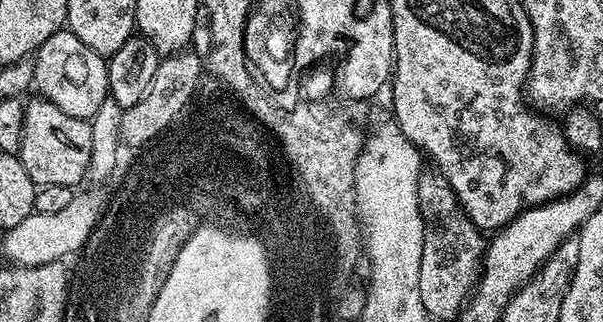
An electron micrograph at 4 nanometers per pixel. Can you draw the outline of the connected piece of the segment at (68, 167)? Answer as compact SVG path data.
M35 96L32 102L28 101L24 108L24 124L21 132L20 148L17 157L25 172L34 180L36 187L40 186L70 186L78 187L79 181L88 177L90 168L90 153L93 152L93 136L91 135L91 123L76 116L69 116L61 112L56 104L47 101L42 96Z

